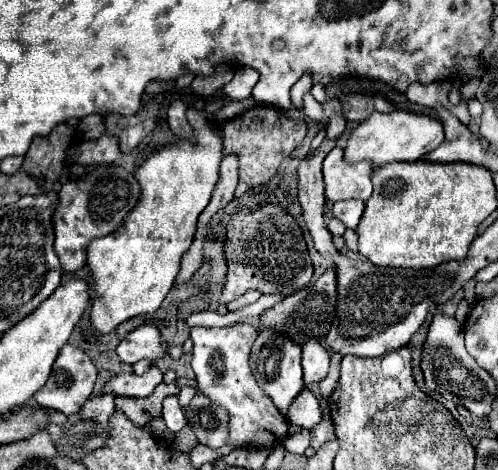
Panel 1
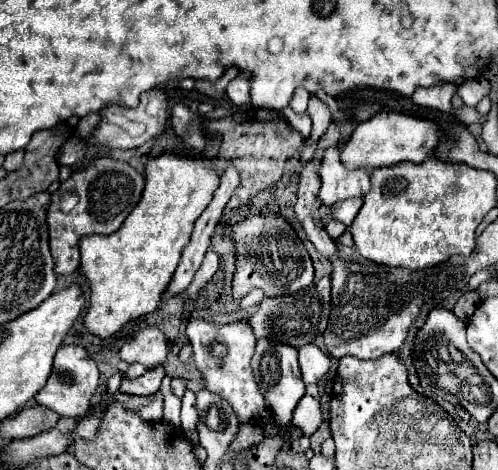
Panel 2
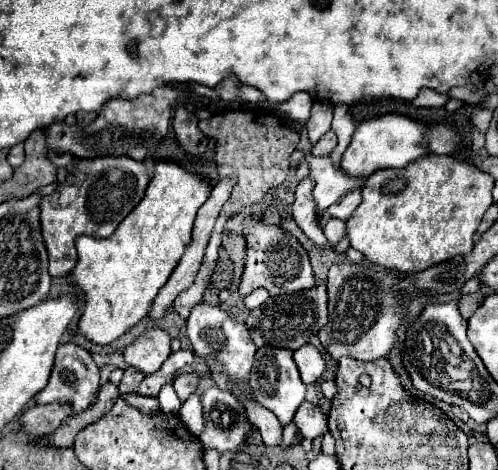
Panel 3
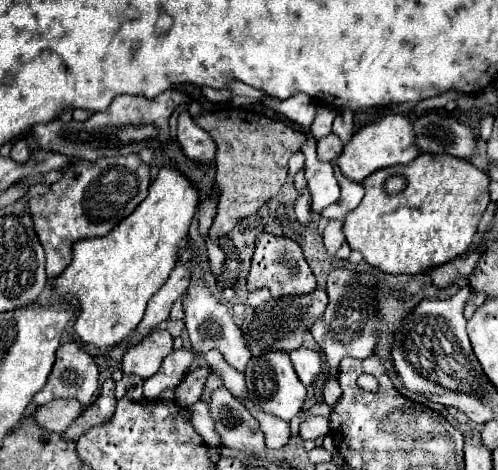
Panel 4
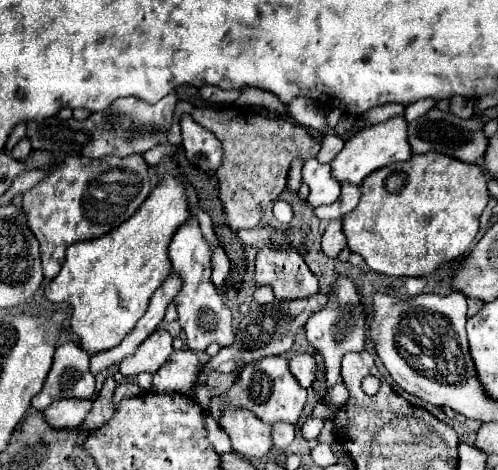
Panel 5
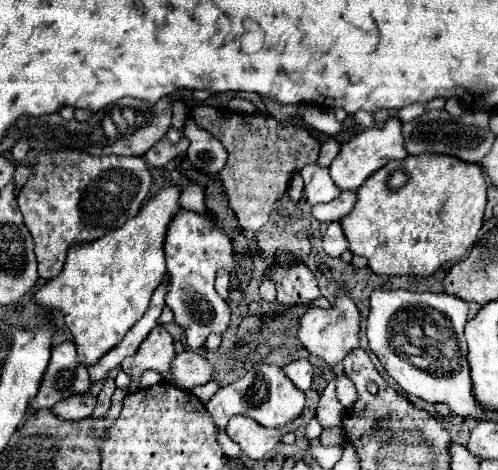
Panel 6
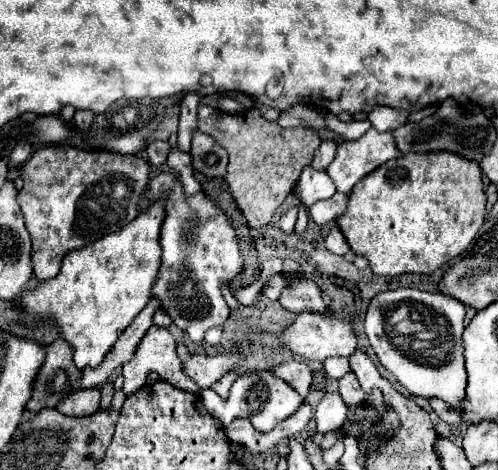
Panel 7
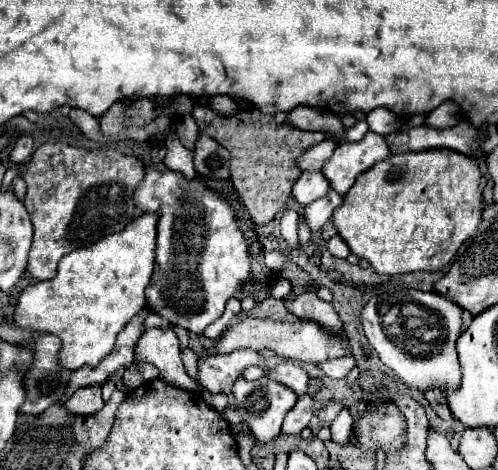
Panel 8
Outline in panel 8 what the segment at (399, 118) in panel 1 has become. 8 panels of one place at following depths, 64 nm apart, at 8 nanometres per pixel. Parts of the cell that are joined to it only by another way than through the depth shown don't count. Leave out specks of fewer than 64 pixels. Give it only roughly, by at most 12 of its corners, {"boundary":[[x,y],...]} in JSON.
{"boundary":[[384,136],[338,144],[322,174],[346,194],[358,174],[386,160]]}

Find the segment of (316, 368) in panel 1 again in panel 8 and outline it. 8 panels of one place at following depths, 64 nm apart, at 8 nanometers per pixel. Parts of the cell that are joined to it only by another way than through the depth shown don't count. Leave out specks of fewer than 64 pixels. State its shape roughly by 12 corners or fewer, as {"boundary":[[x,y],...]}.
{"boundary":[[292,360],[270,370],[268,378],[306,394],[308,374]]}

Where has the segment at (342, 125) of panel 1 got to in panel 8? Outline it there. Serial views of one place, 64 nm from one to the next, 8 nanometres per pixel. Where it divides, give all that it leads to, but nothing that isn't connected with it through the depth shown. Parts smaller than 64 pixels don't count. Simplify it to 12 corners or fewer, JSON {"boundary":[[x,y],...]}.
{"boundary":[[322,140],[298,156],[298,168],[318,172],[336,144]]}

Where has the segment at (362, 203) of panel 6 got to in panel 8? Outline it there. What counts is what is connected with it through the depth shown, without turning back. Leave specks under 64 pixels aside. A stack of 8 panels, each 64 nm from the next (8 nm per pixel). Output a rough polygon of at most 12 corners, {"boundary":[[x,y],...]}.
{"boundary":[[392,154],[334,210],[378,274],[436,272],[480,224],[478,162]]}

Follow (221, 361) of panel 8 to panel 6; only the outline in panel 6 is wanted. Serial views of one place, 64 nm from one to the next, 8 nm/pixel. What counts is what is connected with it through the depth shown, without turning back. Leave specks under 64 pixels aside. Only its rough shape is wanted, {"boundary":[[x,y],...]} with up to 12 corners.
{"boundary":[[178,354],[172,384],[194,388],[214,378],[214,364],[198,354]]}

